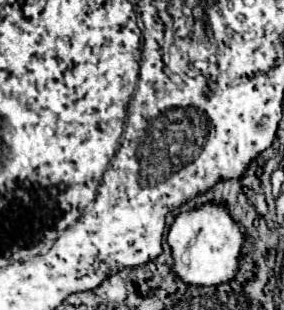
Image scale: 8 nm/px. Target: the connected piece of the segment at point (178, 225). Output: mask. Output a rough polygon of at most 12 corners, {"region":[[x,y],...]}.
{"region":[[204,205],[168,233],[188,285],[234,279],[244,235]]}

